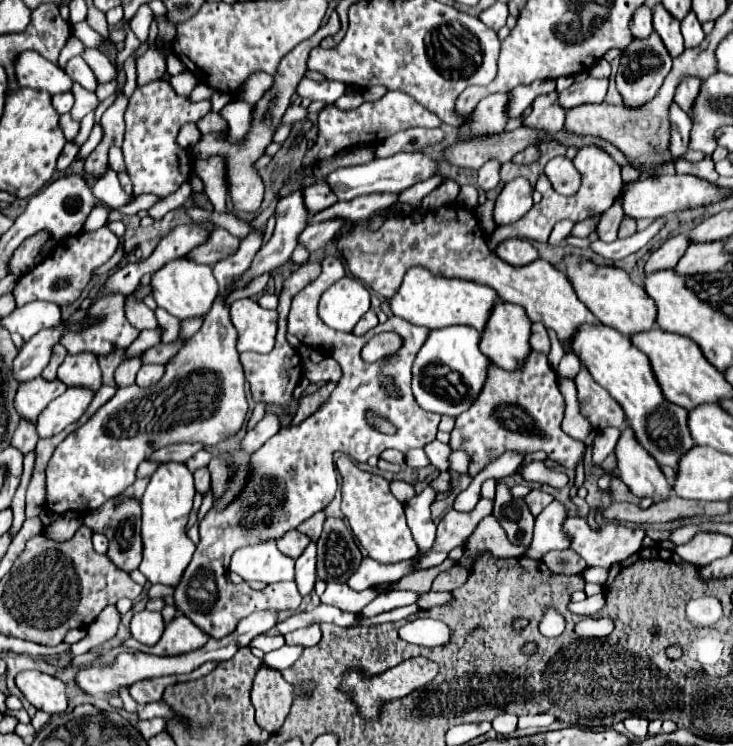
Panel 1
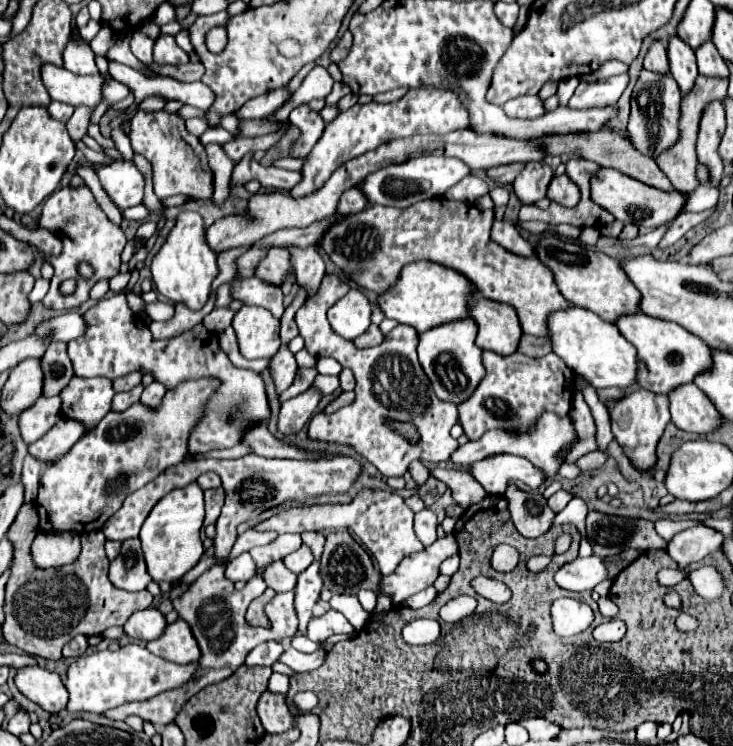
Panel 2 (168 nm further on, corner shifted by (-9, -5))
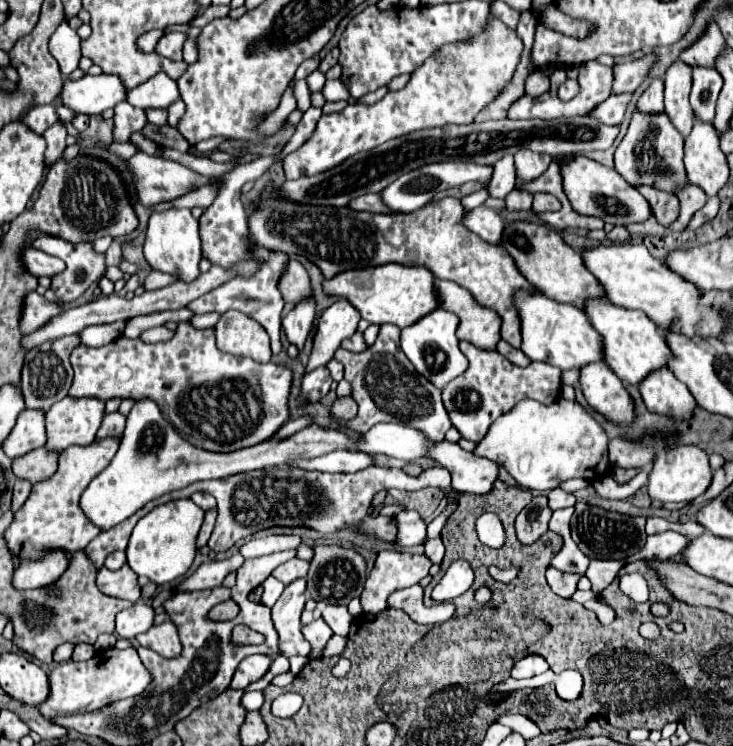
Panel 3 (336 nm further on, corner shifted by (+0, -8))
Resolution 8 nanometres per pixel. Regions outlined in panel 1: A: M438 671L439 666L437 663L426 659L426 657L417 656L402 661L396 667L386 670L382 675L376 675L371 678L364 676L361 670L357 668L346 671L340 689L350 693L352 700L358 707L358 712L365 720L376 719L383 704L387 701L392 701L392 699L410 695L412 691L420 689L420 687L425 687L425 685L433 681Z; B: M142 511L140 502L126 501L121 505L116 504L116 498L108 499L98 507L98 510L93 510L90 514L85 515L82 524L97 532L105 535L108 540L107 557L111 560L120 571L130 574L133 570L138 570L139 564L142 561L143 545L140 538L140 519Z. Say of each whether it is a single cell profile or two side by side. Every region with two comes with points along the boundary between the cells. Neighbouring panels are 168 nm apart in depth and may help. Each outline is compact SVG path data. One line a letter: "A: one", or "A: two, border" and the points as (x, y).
A: one
B: one

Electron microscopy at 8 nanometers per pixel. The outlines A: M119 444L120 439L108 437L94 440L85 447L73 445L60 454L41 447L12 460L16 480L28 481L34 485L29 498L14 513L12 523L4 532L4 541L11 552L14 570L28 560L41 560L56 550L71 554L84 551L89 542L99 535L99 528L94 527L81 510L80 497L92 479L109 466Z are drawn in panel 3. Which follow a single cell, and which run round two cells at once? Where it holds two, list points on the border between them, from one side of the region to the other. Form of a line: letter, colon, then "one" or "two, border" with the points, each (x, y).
A: two, border (58, 454), (57, 468), (50, 476), (45, 480), (41, 480), (35, 486)

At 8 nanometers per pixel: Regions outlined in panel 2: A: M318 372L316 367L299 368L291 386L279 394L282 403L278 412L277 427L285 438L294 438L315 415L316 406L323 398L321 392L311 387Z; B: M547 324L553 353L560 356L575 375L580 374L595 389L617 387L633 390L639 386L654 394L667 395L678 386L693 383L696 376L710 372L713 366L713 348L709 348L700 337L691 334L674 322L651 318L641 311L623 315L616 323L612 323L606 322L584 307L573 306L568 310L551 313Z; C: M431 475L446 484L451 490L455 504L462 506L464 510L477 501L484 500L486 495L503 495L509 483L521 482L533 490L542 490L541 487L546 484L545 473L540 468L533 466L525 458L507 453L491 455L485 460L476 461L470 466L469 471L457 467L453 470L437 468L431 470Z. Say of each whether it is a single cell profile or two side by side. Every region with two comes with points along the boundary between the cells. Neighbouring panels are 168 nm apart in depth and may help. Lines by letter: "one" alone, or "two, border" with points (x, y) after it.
A: two, border (311, 387), (296, 395), (282, 403)
B: two, border (615, 323), (619, 332), (636, 350), (637, 371), (635, 382), (638, 385)
C: two, border (470, 470), (471, 476), (487, 494)

